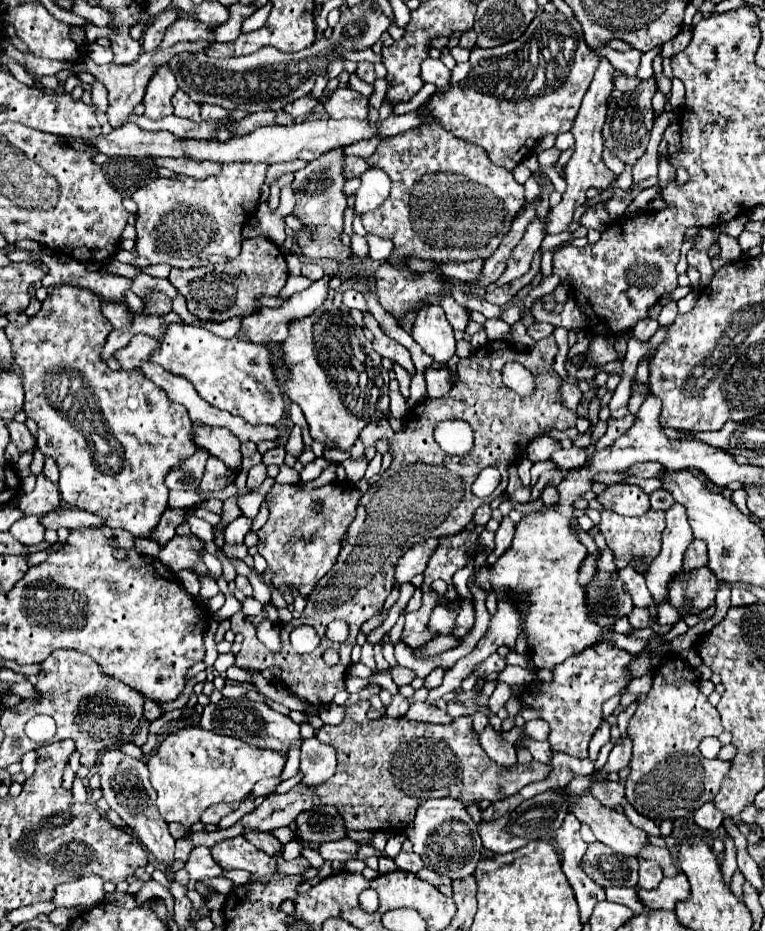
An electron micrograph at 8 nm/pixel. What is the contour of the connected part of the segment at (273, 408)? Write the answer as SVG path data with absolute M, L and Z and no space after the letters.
M170 324L160 350L152 354L152 362L190 378L210 406L240 416L250 424L278 424L284 416L284 396L272 370L268 346L254 346L238 336L224 340L202 328Z

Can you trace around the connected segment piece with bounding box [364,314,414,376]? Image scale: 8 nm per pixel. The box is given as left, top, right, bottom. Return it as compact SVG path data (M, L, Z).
M366 314L364 320L366 320L368 330L374 334L374 348L376 348L376 352L378 352L382 358L388 358L388 360L400 364L402 368L406 368L406 370L410 372L410 376L414 376L414 364L412 364L412 360L410 360L408 350L406 350L402 344L398 344L396 340L384 336L384 334L380 332L380 328L378 328L378 322L376 322L372 316Z

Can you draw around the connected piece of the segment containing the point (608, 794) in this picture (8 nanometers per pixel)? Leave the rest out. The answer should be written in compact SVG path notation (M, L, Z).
M608 780L596 782L590 792L594 794L596 800L600 800L600 804L604 804L608 808L622 804L622 800L624 800L624 786L618 782L608 782Z

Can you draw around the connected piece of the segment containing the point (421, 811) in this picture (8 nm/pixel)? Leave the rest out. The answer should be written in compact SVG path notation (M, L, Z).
M444 796L422 802L416 810L414 822L406 828L406 838L412 842L414 852L422 858L426 868L452 880L470 876L482 858L482 840L478 838L478 826L466 812L466 806L460 798Z

